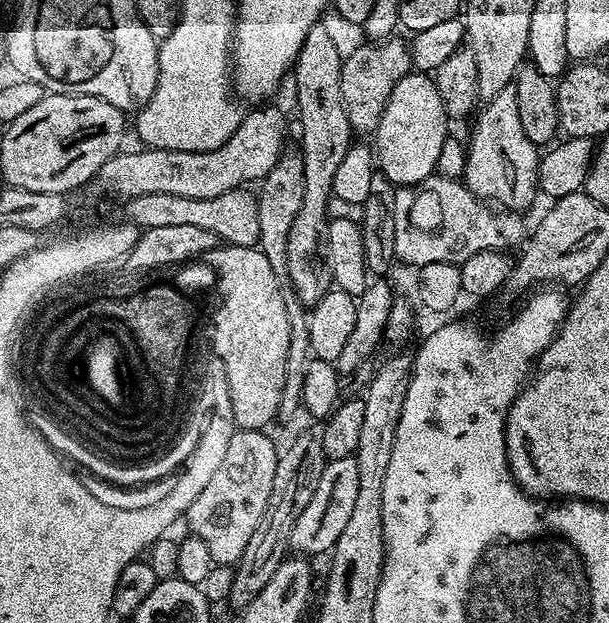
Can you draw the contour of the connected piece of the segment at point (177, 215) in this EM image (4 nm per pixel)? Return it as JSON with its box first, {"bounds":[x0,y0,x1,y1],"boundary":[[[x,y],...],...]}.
{"bounds":[125,188,260,247],"boundary":[[[245,188],[233,189],[216,199],[184,199],[180,195],[140,195],[125,202],[125,220],[136,223],[140,229],[152,227],[200,227],[200,231],[213,235],[219,242],[240,247],[257,246],[260,239],[260,215],[253,192]]]}

